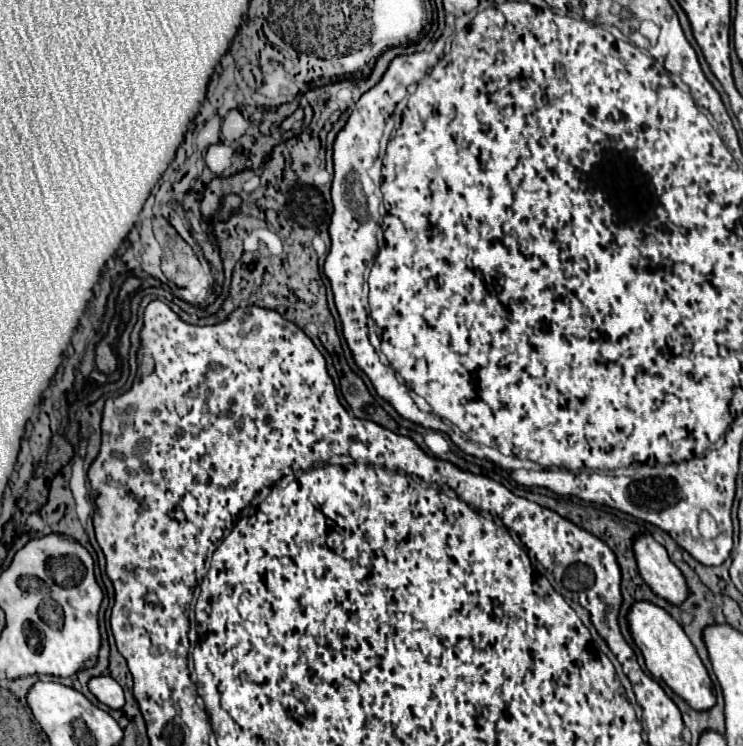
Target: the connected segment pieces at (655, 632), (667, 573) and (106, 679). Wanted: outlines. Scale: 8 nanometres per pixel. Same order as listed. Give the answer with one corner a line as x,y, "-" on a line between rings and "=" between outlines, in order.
636,602
630,612
628,612
628,624
632,638
636,646
642,650
646,668
650,674
658,680
662,680
668,688
672,688
674,694
678,694
686,704
690,704
694,710
704,712
716,706
716,696
714,696
714,684
708,676
706,666
702,664
694,644
682,632
682,626
660,606
652,602
=
638,536
634,540
634,552
640,576
654,594
674,606
680,606
690,596
684,574
670,562
666,548
652,536
=
100,676
92,678
88,684
90,692
110,710
122,710
124,706
124,692
118,682
114,682
110,676

